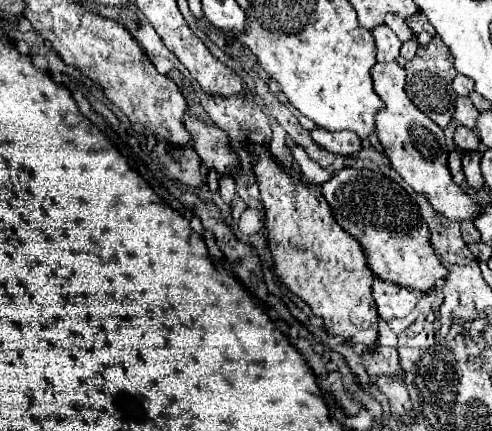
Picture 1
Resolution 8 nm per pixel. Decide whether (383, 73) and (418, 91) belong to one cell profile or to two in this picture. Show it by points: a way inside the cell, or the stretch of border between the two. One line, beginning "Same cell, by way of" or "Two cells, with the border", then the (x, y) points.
Two cells, with the border (404, 67), (404, 70), (406, 70), (406, 94), (408, 94), (416, 108), (419, 108), (428, 118), (431, 118), (443, 129)

